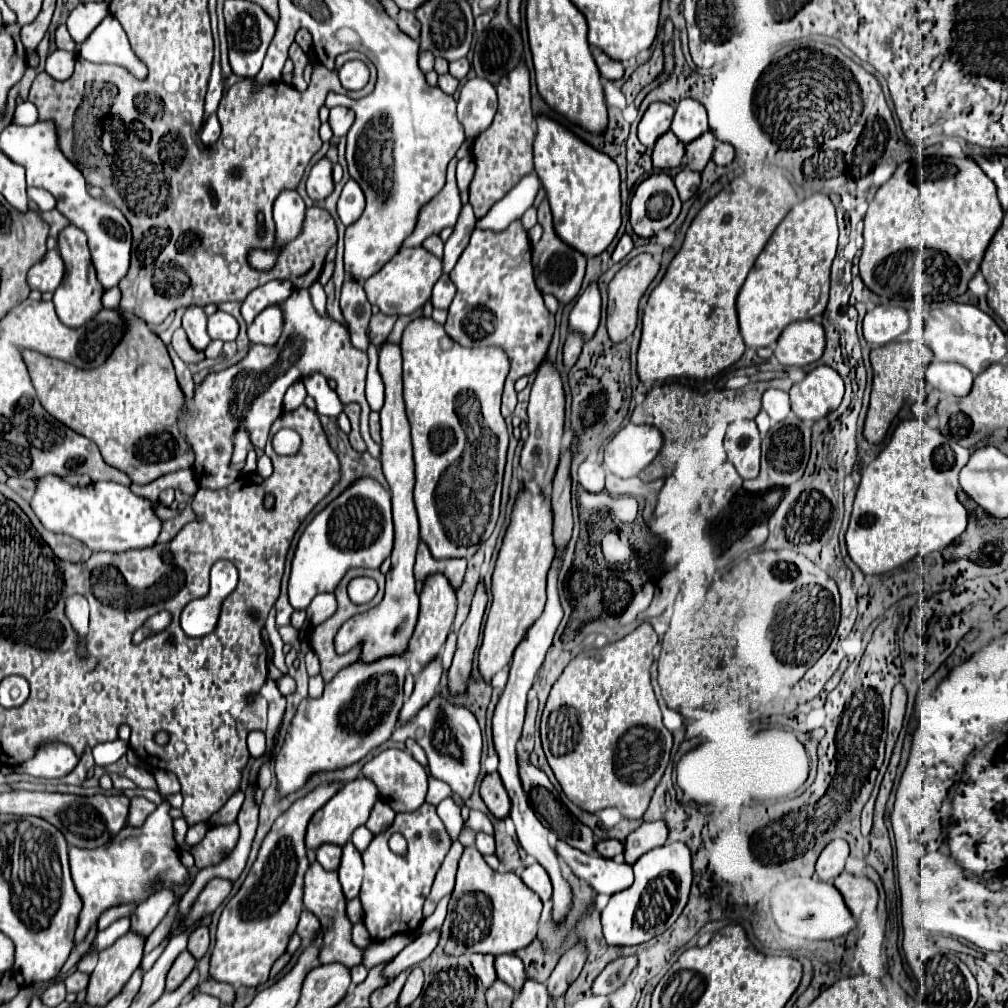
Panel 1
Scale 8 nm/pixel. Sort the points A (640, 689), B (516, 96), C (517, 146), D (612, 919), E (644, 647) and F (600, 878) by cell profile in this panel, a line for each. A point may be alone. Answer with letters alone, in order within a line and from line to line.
A E
B C
D
F

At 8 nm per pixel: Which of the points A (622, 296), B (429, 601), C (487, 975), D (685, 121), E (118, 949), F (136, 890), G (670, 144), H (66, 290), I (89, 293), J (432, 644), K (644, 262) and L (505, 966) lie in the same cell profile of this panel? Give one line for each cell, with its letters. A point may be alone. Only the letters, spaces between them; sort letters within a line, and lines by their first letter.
A K
B J
C
D
E
F
G
H I
L

